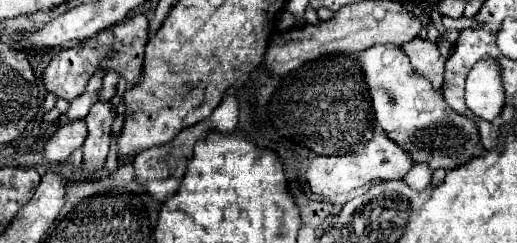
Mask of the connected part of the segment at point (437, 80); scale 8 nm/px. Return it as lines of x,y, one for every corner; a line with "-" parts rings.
414,37
412,41
400,45
404,47
404,53
410,57
410,63
414,71
422,77
428,77
434,89
442,87
444,81
444,63
446,59
440,55
436,43
424,39
424,37

